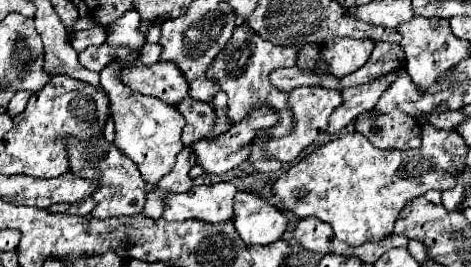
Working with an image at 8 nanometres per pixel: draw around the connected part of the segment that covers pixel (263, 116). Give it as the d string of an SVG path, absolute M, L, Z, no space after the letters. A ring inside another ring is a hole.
M263 105L259 109L253 109L239 125L233 125L227 133L219 135L217 139L211 139L211 141L203 139L203 141L195 143L193 155L197 157L197 165L201 165L203 171L213 173L213 175L227 173L229 169L237 167L239 163L243 163L249 157L249 143L255 137L255 133L259 129L267 129L267 127L273 127L273 125L275 125L275 113L271 113L271 109L267 109L267 105Z

